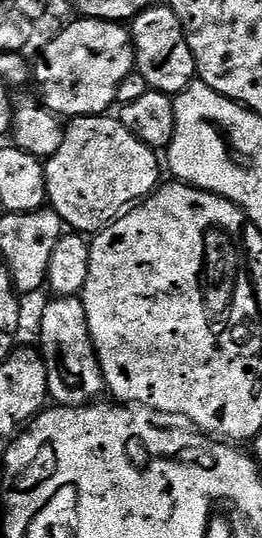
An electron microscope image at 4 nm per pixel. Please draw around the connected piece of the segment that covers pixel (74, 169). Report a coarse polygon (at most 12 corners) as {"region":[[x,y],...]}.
{"region":[[113,115],[75,117],[44,162],[48,204],[96,235],[163,165]]}

